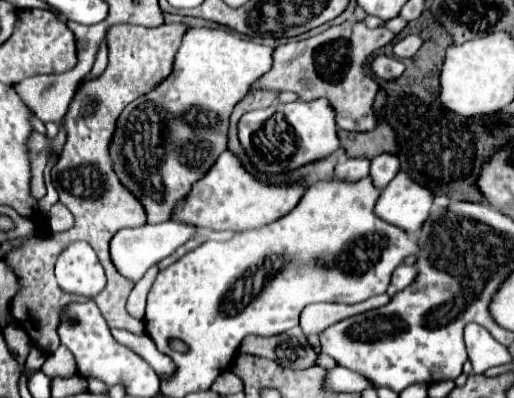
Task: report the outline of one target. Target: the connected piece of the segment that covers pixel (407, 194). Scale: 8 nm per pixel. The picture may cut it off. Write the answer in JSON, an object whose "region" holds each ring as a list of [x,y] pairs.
{"region":[[[399,172],[381,192],[375,204],[377,218],[393,224],[407,234],[415,234],[429,216],[433,194],[413,182],[405,172]]]}

